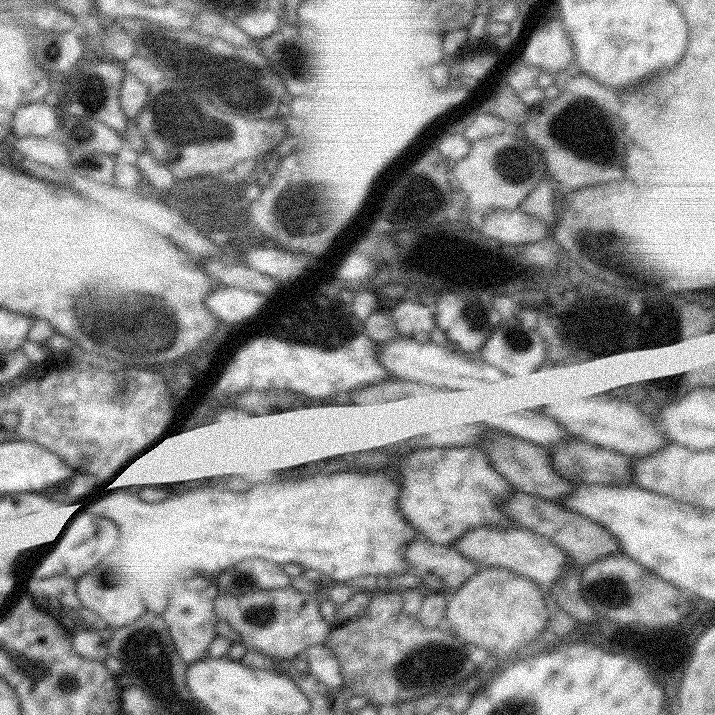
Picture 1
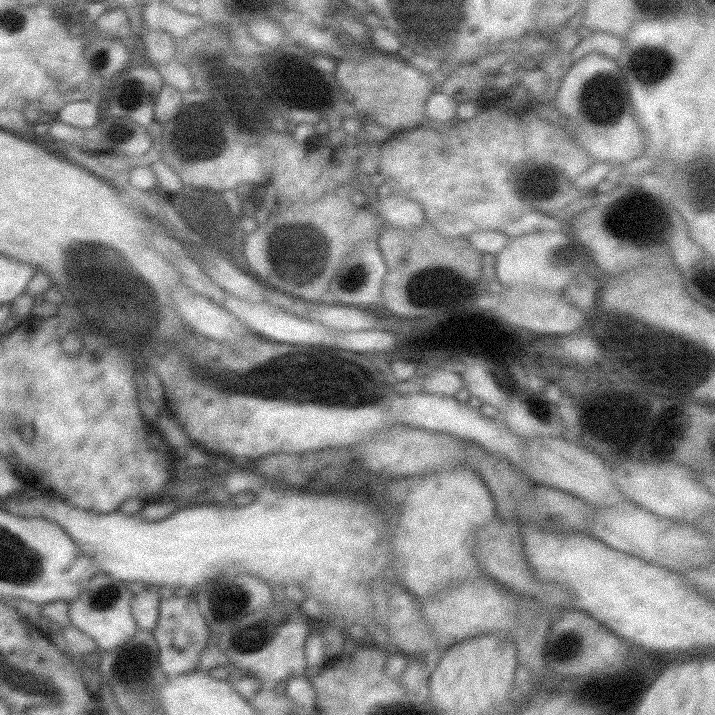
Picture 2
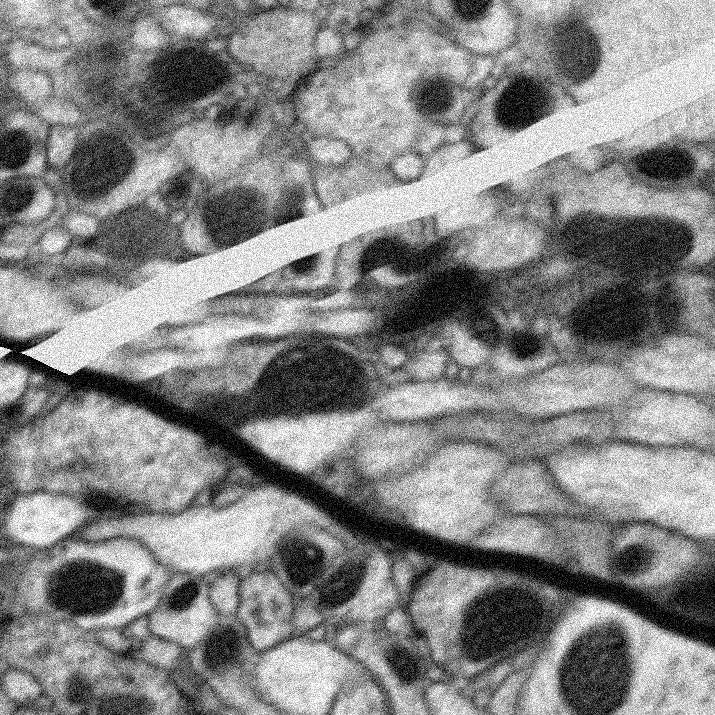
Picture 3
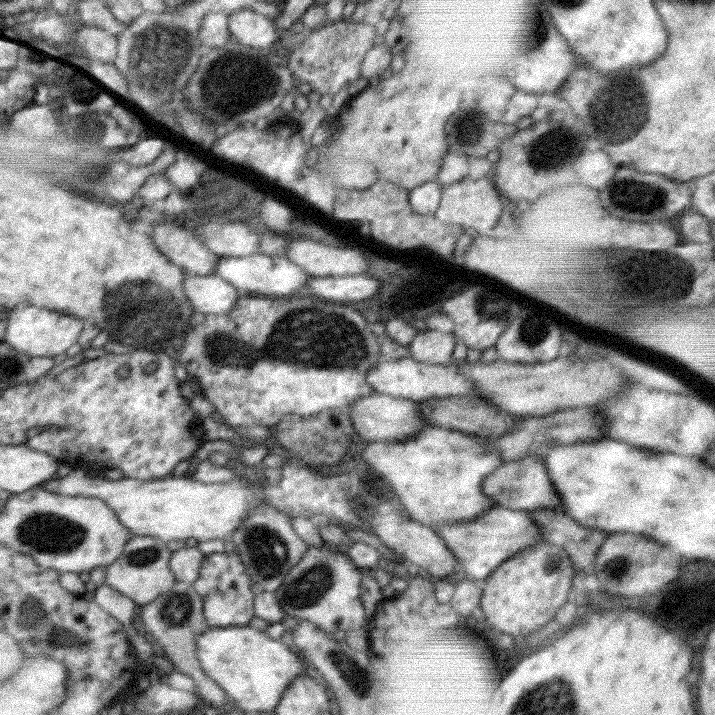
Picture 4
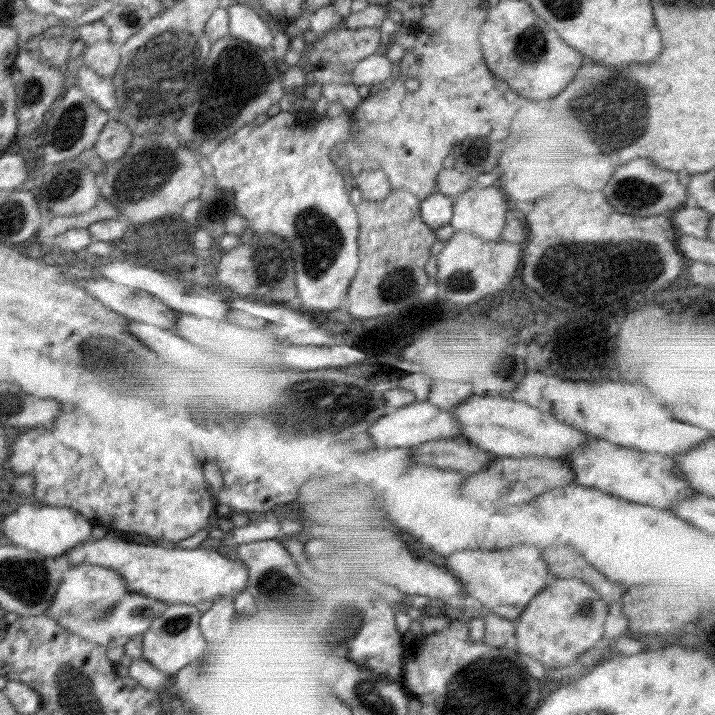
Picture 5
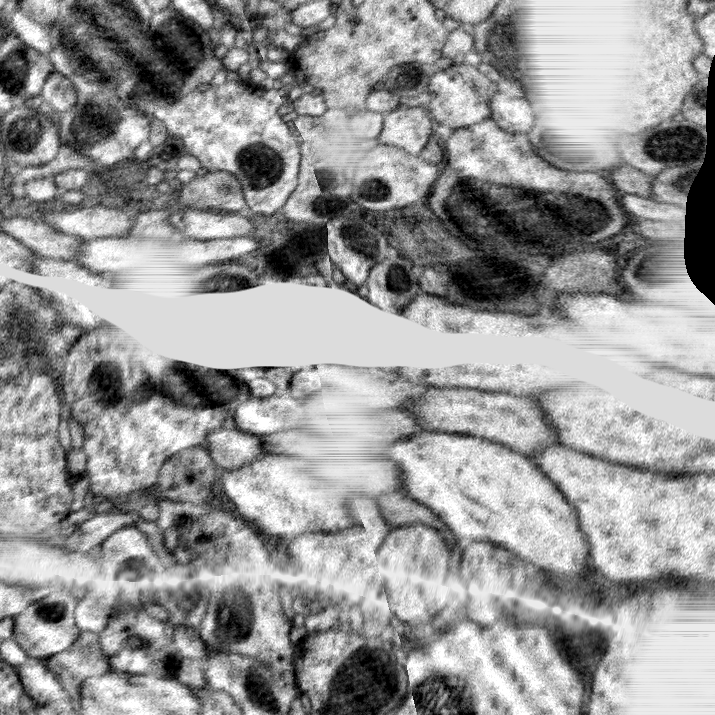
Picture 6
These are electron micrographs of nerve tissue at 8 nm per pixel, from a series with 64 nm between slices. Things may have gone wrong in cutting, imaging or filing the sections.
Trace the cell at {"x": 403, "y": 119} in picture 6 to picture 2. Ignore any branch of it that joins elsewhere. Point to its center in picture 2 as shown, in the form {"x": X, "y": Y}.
{"x": 544, "y": 261}

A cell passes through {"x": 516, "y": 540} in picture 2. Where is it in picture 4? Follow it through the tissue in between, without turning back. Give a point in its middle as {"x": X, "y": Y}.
{"x": 526, "y": 484}

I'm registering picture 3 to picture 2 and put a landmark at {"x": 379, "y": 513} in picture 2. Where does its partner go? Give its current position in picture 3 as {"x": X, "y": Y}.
{"x": 392, "y": 512}

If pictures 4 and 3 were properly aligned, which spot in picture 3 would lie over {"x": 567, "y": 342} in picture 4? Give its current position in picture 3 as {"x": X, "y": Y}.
{"x": 556, "y": 353}

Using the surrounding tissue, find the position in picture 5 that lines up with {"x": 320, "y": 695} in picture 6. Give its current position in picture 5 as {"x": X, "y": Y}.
{"x": 435, "y": 696}

